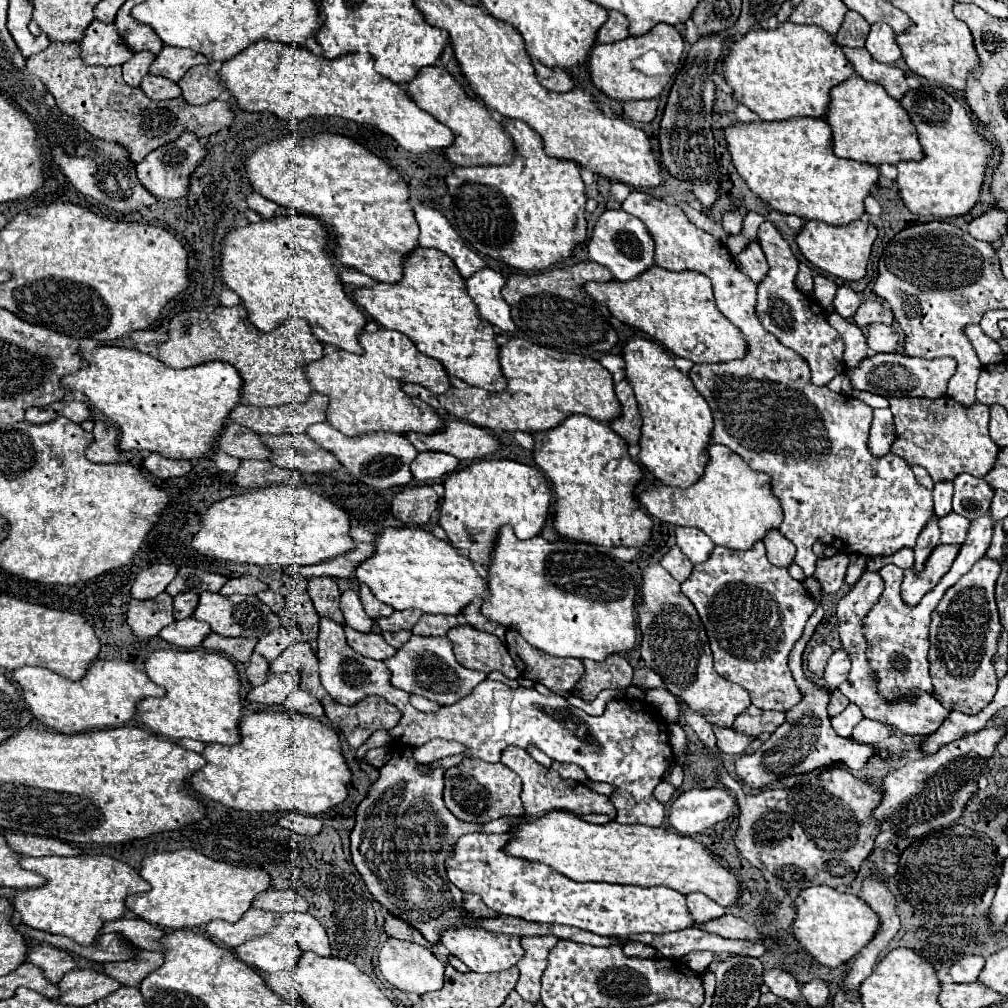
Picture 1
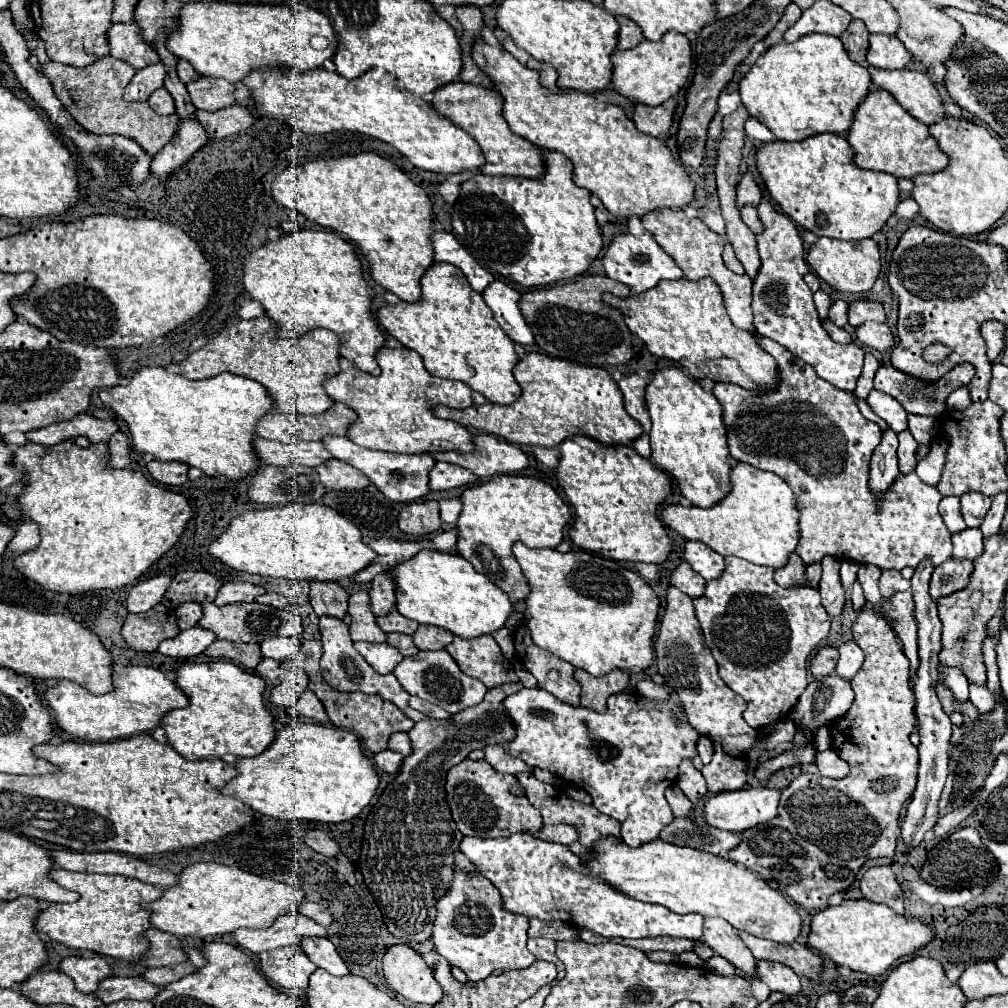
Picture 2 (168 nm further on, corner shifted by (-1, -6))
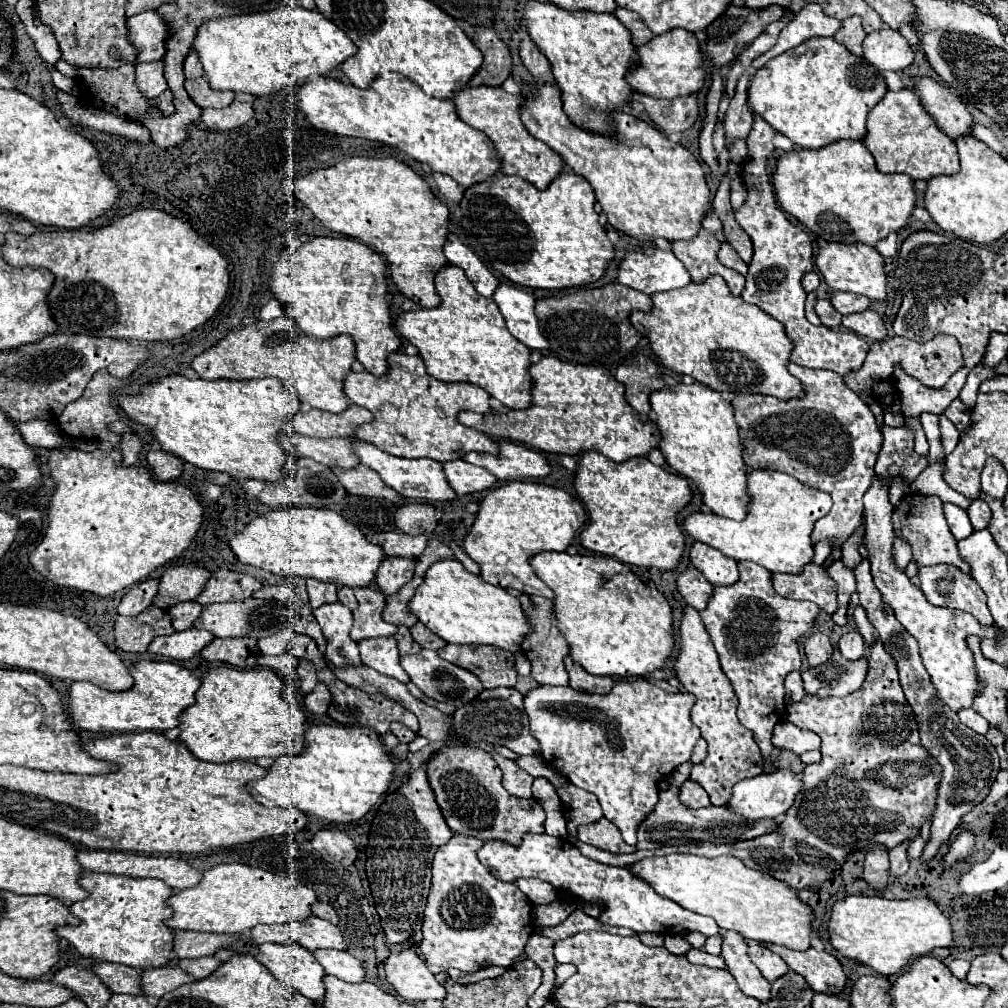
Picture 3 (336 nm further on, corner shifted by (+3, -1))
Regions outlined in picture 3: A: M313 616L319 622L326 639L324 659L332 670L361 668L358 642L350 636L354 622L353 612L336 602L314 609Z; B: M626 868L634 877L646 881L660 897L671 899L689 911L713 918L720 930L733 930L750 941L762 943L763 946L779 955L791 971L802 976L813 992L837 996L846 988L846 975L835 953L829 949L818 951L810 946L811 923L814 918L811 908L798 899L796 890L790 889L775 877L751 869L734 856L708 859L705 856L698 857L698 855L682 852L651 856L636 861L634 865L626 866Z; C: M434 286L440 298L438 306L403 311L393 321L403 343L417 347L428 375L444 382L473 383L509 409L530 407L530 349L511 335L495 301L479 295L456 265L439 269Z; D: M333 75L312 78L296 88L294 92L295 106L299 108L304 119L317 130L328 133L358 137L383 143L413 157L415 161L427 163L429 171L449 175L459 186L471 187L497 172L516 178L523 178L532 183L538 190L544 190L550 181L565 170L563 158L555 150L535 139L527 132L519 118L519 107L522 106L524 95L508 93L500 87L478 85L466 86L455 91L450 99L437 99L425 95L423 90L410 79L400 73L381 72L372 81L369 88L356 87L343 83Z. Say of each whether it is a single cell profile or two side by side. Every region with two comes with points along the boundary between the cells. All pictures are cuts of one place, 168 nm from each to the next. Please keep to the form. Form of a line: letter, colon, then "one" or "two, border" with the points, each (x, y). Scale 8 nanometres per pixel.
A: one
B: two, border (762, 943), (776, 943), (795, 950), (809, 947)
C: one
D: two, border (450, 99), (456, 113), (491, 141), (499, 158), (499, 171)

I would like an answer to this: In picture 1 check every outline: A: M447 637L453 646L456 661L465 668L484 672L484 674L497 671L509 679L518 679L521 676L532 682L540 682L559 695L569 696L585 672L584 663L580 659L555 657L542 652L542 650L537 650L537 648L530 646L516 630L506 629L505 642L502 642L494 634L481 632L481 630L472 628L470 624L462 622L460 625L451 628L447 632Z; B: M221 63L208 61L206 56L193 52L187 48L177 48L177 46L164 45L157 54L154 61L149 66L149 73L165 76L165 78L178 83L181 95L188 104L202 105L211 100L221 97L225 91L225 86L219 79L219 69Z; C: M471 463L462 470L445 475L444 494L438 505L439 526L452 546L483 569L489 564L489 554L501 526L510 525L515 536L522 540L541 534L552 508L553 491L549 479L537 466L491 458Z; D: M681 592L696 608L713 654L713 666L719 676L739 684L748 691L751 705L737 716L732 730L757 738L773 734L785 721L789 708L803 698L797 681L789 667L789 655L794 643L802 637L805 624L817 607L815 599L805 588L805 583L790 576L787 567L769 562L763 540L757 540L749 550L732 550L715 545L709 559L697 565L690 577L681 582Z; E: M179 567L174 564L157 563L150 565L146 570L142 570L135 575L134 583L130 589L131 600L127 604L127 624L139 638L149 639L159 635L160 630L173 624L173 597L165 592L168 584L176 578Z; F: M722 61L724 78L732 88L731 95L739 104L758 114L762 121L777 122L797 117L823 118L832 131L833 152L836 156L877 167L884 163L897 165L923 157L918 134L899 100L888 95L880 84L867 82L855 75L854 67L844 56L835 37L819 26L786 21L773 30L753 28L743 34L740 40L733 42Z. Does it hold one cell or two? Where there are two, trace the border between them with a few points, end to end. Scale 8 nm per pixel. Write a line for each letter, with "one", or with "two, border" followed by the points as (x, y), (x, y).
A: two, border (505, 642), (505, 648), (519, 675)
B: two, border (209, 62), (193, 65), (177, 82)
C: one
D: two, border (751, 705), (768, 709), (785, 712)
E: two, border (164, 592), (162, 591), (148, 599), (131, 599)
F: two, border (854, 75), (841, 81), (830, 90), (830, 99), (823, 117)

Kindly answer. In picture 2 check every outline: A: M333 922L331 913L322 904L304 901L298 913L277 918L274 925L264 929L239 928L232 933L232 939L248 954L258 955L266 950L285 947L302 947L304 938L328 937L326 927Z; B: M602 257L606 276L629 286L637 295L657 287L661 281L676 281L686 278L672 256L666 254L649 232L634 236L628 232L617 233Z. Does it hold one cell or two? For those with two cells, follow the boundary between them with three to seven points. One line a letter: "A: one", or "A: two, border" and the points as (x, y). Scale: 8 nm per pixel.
A: two, border (298, 913), (300, 912), (314, 919), (325, 927)
B: one

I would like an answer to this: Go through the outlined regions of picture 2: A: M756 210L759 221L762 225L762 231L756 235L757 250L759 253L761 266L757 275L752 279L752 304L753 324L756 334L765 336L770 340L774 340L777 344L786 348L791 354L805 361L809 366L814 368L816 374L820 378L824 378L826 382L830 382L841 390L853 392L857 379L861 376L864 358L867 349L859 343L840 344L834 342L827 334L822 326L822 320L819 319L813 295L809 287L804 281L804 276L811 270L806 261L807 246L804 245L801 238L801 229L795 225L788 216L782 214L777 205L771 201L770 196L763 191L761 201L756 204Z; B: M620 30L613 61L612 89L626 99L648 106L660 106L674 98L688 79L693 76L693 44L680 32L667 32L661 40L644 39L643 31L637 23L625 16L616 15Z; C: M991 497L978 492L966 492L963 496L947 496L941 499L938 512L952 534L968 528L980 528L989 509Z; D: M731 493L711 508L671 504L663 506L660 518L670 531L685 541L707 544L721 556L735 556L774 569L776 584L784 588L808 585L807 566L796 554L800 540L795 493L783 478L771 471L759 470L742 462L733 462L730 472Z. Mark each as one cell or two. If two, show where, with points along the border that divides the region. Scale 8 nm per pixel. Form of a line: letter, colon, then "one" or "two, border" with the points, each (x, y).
A: one
B: two, border (644, 39), (628, 49), (616, 50)
C: two, border (960, 497), (960, 512), (967, 526)
D: two, border (795, 553), (789, 556), (788, 561), (783, 567), (774, 570)

